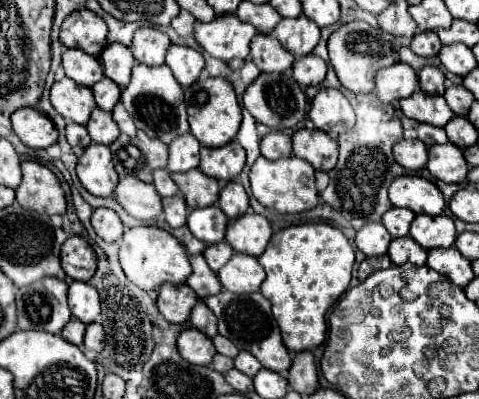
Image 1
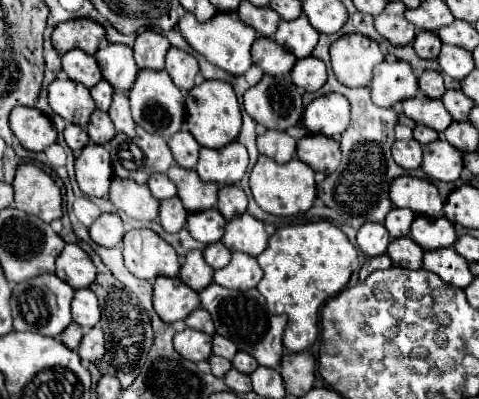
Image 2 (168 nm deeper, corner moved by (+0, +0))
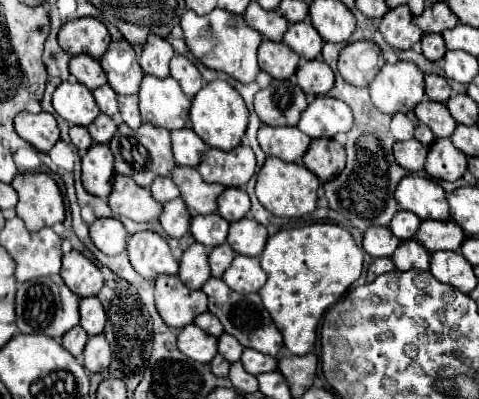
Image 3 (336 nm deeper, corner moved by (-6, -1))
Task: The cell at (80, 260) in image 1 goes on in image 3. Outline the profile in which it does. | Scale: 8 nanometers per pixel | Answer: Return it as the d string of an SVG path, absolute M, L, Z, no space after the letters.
M71 250L71 252L63 254L61 278L69 286L69 290L75 292L81 298L97 296L97 292L103 286L101 270L77 250Z

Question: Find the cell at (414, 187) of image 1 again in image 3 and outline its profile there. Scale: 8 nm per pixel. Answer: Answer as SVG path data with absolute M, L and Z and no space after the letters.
M407 176L395 190L395 200L403 210L417 214L421 220L449 220L445 190L427 178Z

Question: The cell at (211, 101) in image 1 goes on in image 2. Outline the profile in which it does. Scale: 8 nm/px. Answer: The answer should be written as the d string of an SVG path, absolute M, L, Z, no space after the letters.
M203 81L201 85L195 85L187 93L187 129L189 133L199 141L203 147L221 149L227 143L235 141L241 129L241 107L237 103L235 91L225 81Z

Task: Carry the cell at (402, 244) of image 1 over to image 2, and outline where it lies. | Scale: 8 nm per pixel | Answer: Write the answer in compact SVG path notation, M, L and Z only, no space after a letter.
M409 237L391 239L387 247L387 255L391 257L395 267L407 267L407 269L421 269L423 263L423 249L413 243Z

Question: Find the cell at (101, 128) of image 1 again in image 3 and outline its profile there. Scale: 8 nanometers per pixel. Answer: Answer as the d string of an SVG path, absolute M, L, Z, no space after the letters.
M99 114L97 120L87 126L87 130L89 130L89 134L91 134L91 138L95 142L107 144L117 132L117 122L111 116L107 116L107 114Z

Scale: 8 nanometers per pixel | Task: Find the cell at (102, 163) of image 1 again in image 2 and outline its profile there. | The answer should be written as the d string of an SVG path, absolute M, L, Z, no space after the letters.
M89 143L75 161L75 173L79 189L87 197L105 197L109 193L113 177L113 167L107 147Z

